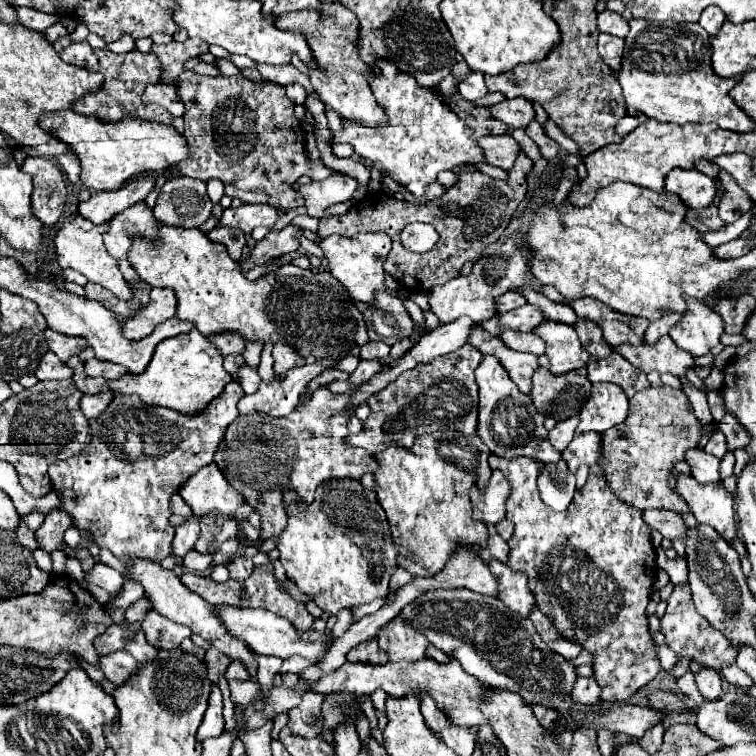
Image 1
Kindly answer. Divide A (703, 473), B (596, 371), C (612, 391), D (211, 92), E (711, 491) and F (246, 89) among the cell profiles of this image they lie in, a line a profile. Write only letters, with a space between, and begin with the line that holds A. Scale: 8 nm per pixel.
A
B
C
D F
E

